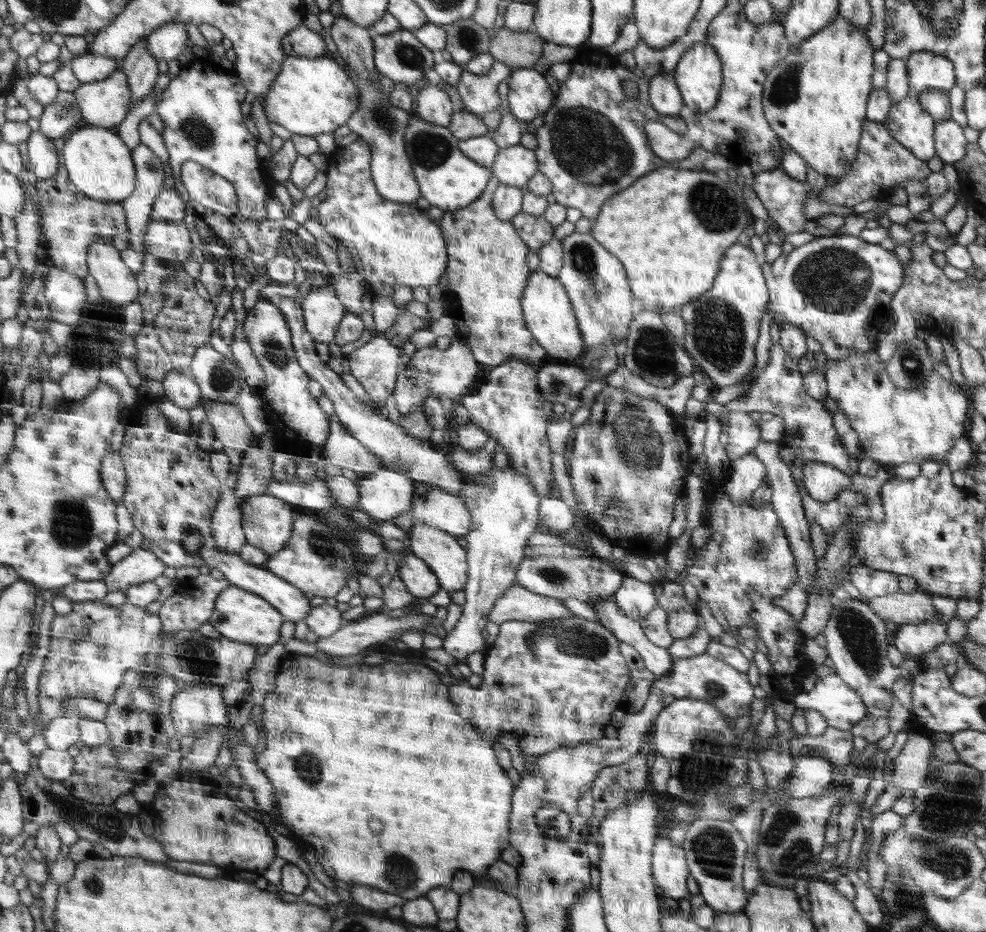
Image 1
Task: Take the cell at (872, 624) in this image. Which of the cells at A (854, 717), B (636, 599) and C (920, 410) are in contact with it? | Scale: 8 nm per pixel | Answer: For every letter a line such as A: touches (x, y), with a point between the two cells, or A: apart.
A: touches (859, 697)
B: apart
C: apart

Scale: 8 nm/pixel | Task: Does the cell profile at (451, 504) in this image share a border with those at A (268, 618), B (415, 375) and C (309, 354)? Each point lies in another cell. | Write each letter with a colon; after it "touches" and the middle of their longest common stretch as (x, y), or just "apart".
A: apart
B: apart
C: touches (427, 482)

